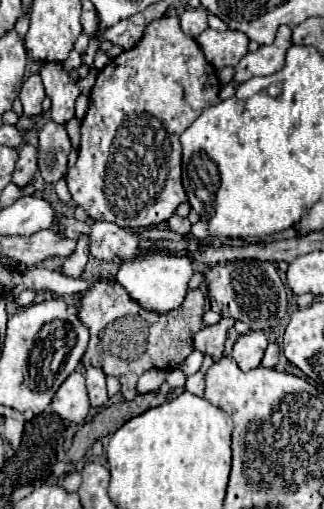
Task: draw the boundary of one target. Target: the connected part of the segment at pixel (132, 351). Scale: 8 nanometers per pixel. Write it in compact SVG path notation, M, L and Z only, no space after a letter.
M100 282L80 300L78 316L90 330L90 342L82 364L86 368L102 368L106 374L116 376L122 384L124 398L134 400L136 382L146 370L174 370L194 352L194 336L202 328L208 328L208 324L202 320L204 306L206 296L200 290L190 290L178 310L158 314L144 310L126 294L118 282Z

